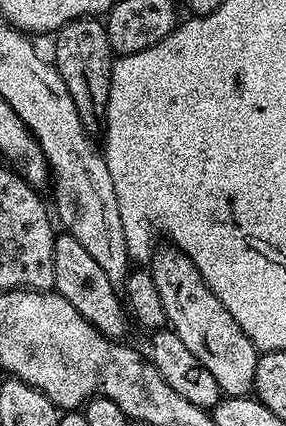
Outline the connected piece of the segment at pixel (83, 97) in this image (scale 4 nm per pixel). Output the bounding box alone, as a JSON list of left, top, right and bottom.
[52,17,116,133]

